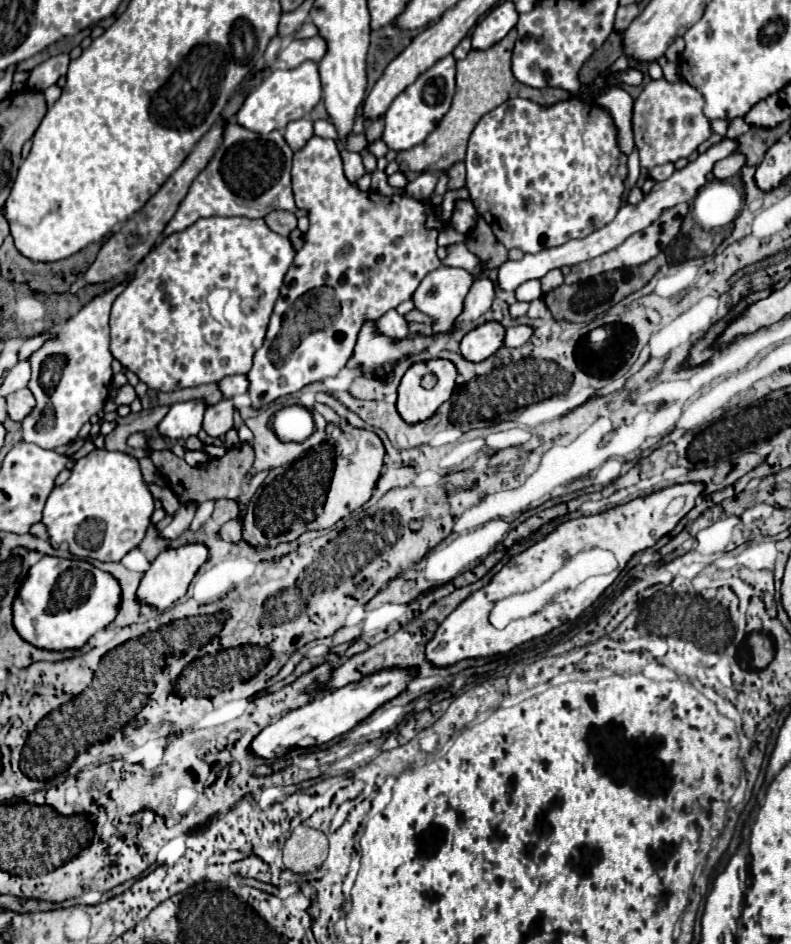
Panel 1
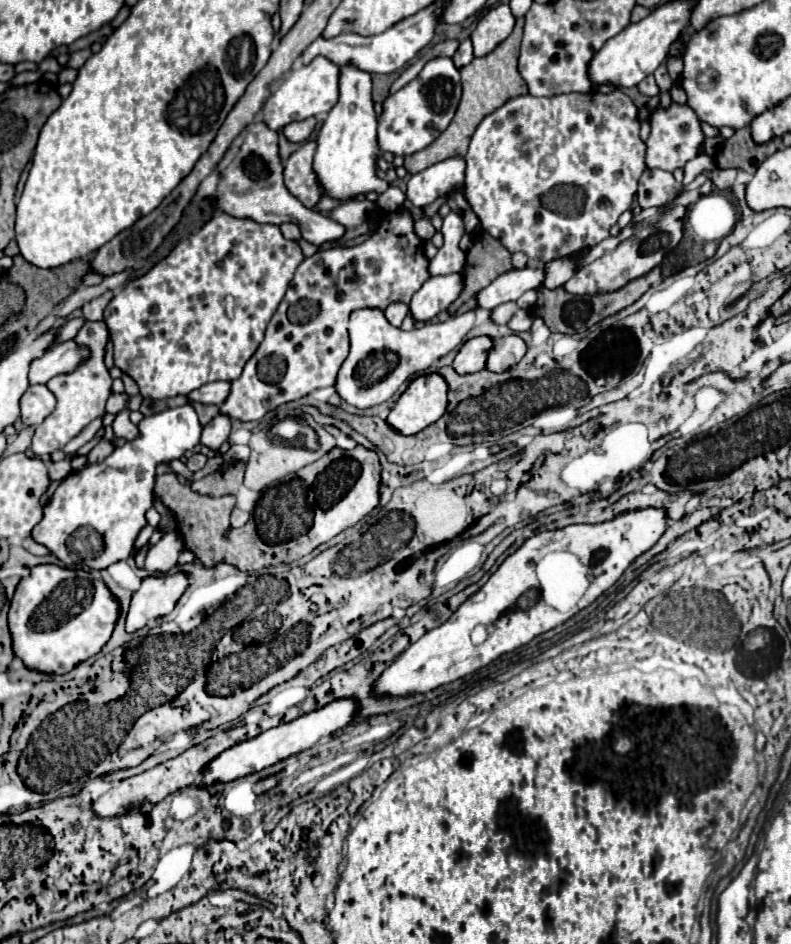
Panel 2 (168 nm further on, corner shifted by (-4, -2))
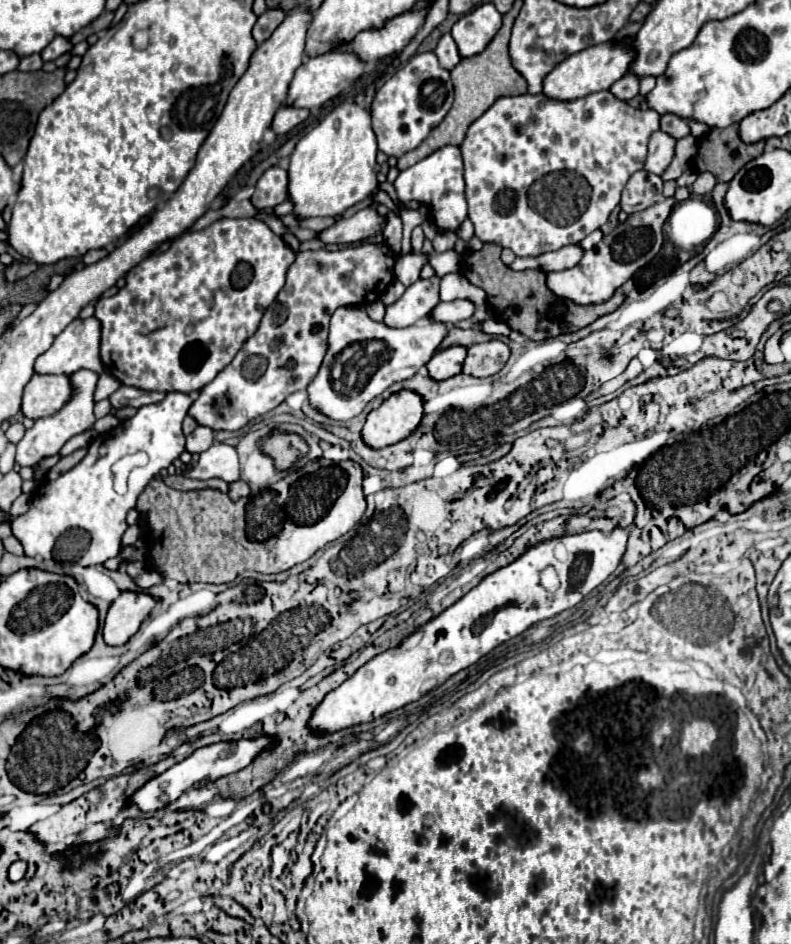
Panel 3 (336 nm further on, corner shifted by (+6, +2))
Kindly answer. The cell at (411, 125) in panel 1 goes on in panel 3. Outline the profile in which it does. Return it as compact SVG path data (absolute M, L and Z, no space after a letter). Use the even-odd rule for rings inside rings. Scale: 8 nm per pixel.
M434 52L412 56L398 72L376 92L370 102L372 130L378 140L378 150L388 156L402 156L414 150L436 128L452 106L450 72L438 64Z

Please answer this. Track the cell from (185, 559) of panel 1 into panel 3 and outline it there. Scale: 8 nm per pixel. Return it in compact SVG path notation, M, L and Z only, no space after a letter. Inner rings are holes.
M144 590L122 592L118 600L112 602L104 622L106 644L110 646L126 644L130 636L138 632L140 624L148 618L154 606L156 606L156 598Z

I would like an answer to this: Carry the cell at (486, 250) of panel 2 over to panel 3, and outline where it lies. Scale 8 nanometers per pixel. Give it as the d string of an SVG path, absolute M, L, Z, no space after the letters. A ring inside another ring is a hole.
M484 244L482 250L470 250L468 248L462 256L462 274L470 284L482 288L488 294L488 304L496 310L496 314L502 320L506 320L506 324L512 330L518 330L518 332L530 336L532 340L544 340L544 338L550 338L550 336L576 332L576 330L588 326L588 324L592 324L596 318L614 312L626 300L628 292L634 288L634 280L628 280L604 304L578 306L578 304L568 302L568 310L556 310L556 314L554 314L552 308L560 298L554 292L548 290L546 274L544 272L534 272L534 270L514 272L512 268L508 268L500 260L500 250L502 248L498 244ZM554 316L556 316L556 320L554 320Z

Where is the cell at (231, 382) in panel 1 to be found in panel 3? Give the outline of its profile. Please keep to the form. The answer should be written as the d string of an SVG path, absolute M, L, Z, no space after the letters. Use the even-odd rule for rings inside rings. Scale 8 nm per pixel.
M120 386L112 396L110 396L110 404L114 408L122 408L122 406L134 406L140 408L144 404L154 404L154 402L162 402L166 398L166 392L142 392L138 388L130 388L130 386Z

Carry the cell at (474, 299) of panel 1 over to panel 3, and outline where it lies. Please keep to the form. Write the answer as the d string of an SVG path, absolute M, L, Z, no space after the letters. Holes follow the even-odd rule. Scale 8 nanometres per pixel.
M364 306L338 308L330 320L328 352L322 368L308 386L310 404L332 420L350 420L358 416L370 400L380 396L394 382L412 378L426 366L446 334L448 328L444 322L428 318L408 328L390 328L384 322L370 320Z

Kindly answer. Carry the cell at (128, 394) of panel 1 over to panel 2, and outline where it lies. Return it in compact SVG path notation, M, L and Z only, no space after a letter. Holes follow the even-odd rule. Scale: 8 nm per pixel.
M112 394L112 396L108 398L108 402L106 402L106 412L118 414L122 408L126 408L128 398L130 398L128 394Z

